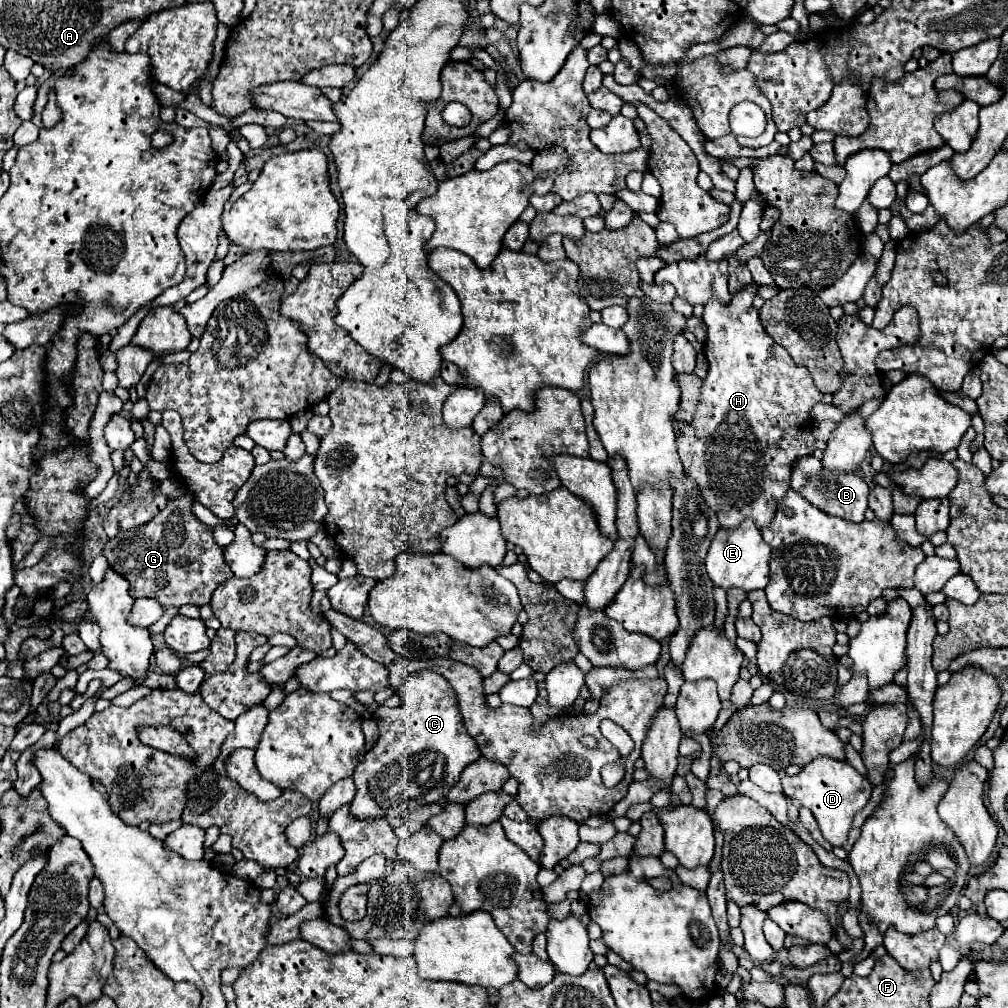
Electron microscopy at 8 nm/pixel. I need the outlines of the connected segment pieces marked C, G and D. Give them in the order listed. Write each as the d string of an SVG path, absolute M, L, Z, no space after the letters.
M416 671L404 681L398 695L402 697L400 707L390 709L380 705L372 715L372 719L380 727L380 739L364 755L364 761L356 767L356 773L354 773L356 795L350 803L350 813L356 819L376 819L376 817L388 819L390 811L392 811L392 817L396 819L396 817L402 817L406 809L422 807L428 803L440 803L442 799L446 799L448 791L456 785L464 767L470 761L476 761L480 757L480 751L474 739L468 735L468 731L462 725L456 693L444 677L440 677L434 671Z
M190 493L180 499L170 499L168 505L148 525L124 531L106 543L104 555L108 557L112 569L116 569L122 577L128 579L132 597L152 597L158 599L164 607L182 607L186 603L208 605L212 591L222 581L234 577L232 569L224 561L222 547L212 539L212 527L204 525L194 517L190 509L190 499L194 499Z
M828 757L814 759L812 763L804 765L802 771L794 777L784 775L782 787L784 787L784 795L798 799L804 807L808 807L814 813L824 839L832 847L844 847L846 845L854 815L858 811L862 811L872 797L872 785L868 783L866 777L862 777L846 761L836 761L836 759L828 759Z

